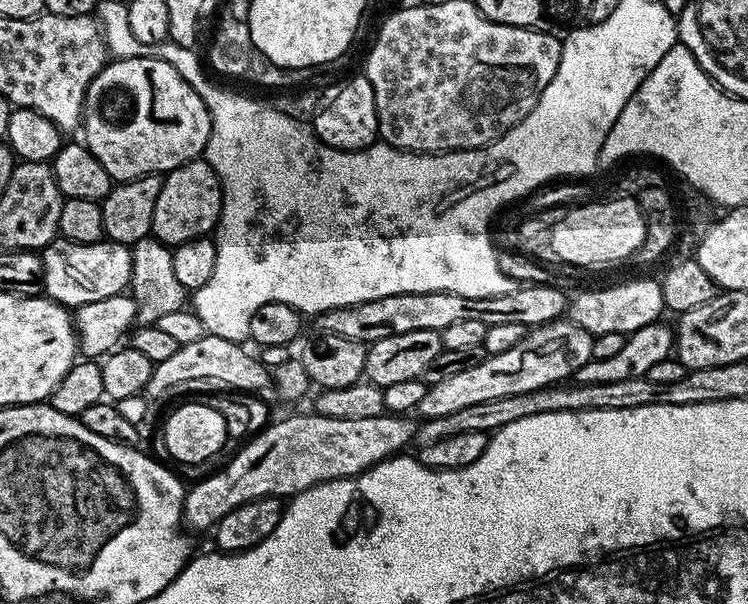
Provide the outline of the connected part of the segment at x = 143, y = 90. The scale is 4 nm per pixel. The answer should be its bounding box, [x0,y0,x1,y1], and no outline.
[83,57,212,182]

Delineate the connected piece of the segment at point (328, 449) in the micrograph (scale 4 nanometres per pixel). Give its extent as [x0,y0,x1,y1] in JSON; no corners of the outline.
[184,414,417,529]

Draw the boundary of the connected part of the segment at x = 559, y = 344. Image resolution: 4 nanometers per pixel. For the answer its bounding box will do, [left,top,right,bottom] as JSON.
[414,318,593,420]

